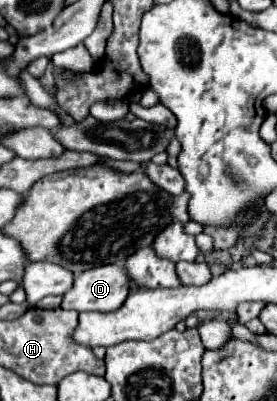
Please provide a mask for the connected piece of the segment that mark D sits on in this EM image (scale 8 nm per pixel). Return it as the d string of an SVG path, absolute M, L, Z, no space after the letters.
M100 265L78 275L74 287L64 293L62 309L74 311L114 311L120 309L130 293L126 267Z

